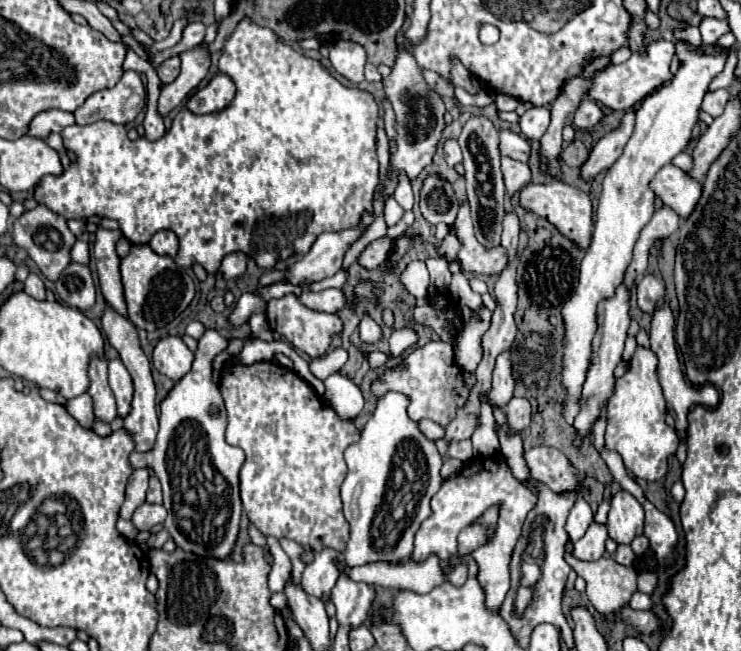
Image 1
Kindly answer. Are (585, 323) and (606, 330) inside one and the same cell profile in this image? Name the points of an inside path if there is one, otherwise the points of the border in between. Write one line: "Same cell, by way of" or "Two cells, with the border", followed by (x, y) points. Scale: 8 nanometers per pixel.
Two cells, with the border (590, 367), (592, 340), (595, 338), (597, 330), (597, 307), (606, 298), (612, 298), (616, 292)

